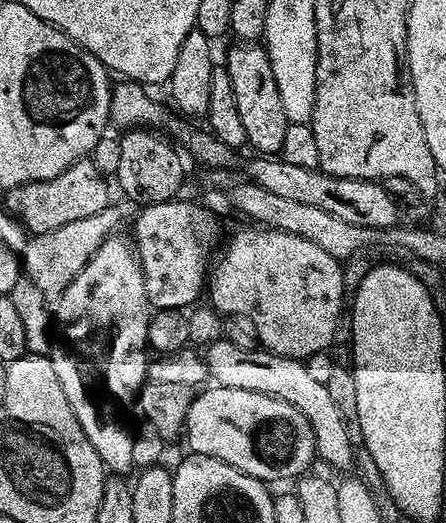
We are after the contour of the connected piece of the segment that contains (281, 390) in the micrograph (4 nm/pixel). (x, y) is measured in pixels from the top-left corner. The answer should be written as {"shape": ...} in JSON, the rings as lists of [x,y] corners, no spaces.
{"shape":[[[224,336],[213,344],[205,347],[205,361],[210,381],[216,386],[225,388],[245,388],[249,392],[261,392],[269,396],[277,396],[289,404],[293,404],[309,420],[313,428],[315,437],[315,453],[320,459],[324,458],[331,466],[343,470],[351,462],[353,447],[349,444],[349,436],[345,432],[345,424],[341,420],[341,412],[337,412],[332,398],[329,397],[329,388],[327,383],[315,379],[309,372],[306,361],[298,358],[286,358],[280,354],[275,354],[272,350],[254,348],[255,350],[246,350],[243,346],[238,346],[235,342],[230,342],[230,337]]]}

